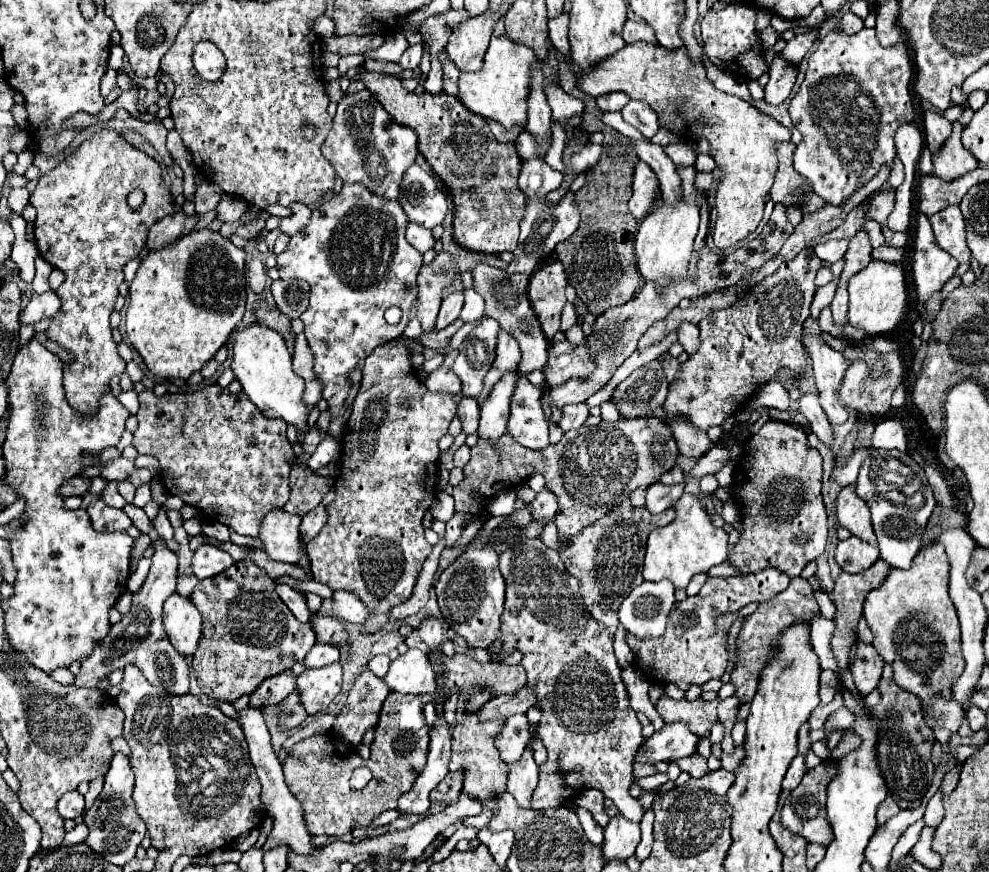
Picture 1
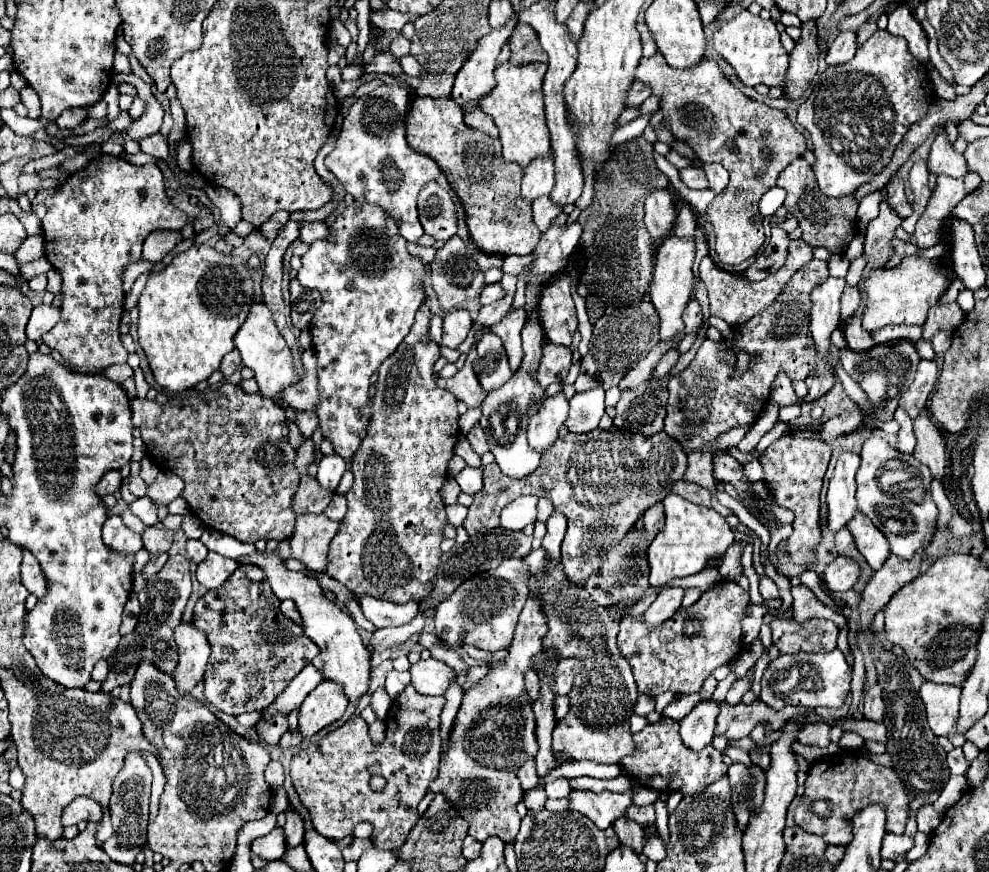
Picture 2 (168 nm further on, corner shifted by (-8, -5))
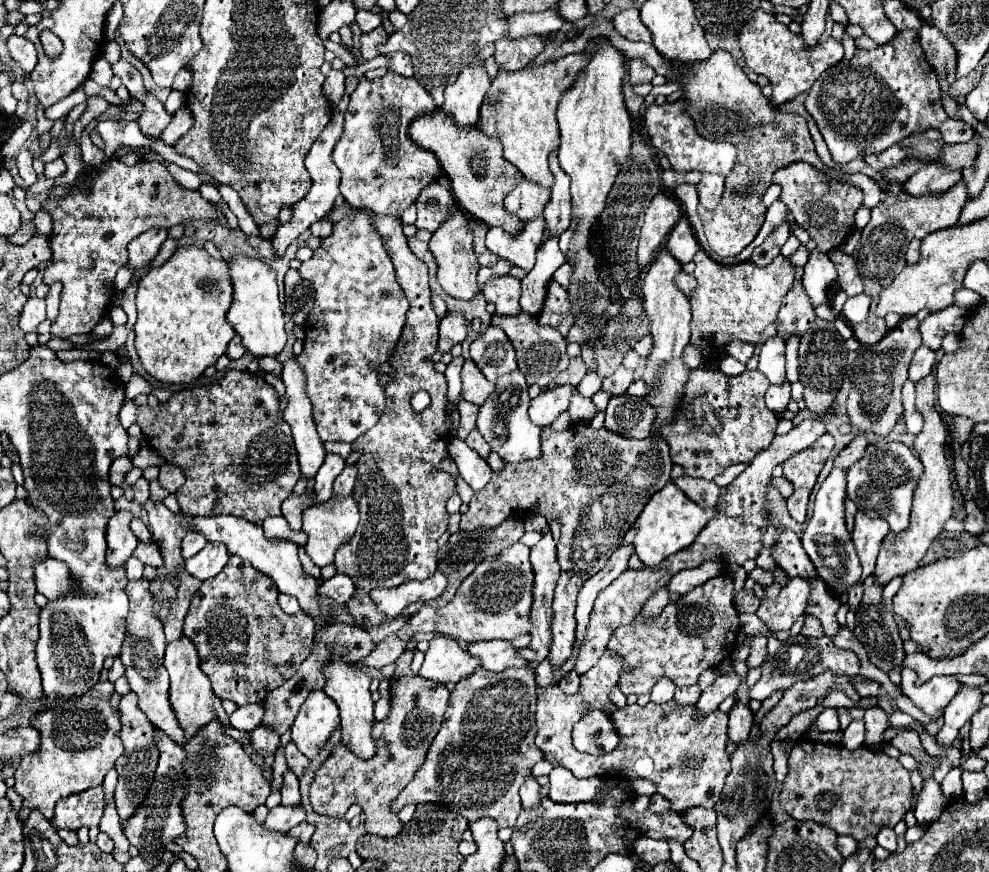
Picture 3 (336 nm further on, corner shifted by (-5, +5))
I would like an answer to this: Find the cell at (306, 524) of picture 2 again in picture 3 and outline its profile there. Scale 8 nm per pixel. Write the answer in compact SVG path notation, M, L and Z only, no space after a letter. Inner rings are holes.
M350 495L350 497L332 497L326 503L318 503L318 505L308 507L302 513L302 519L304 519L302 529L308 535L308 543L306 543L304 549L318 567L324 567L324 565L334 563L336 549L340 549L340 545L348 543L352 533L356 533L356 525L360 521L360 511L358 511L354 495Z

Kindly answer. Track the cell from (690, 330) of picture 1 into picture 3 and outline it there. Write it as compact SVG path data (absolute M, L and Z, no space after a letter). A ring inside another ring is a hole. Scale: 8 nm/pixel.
M680 271L680 273L676 275L676 285L678 285L686 295L690 295L690 293L696 289L696 279L694 279L694 275Z

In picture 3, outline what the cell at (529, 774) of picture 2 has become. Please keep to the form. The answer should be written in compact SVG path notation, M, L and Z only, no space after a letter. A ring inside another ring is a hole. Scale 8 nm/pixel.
M534 777L526 779L526 783L520 787L520 797L522 797L522 807L528 807L528 809L536 809L536 805L540 805L540 801L544 799L540 795L540 785Z

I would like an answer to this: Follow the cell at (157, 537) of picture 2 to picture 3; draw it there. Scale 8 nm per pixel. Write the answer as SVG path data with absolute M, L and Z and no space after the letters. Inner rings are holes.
M138 543L138 547L134 549L134 557L140 559L144 565L152 565L152 567L162 567L162 557L160 557L160 551L154 543Z

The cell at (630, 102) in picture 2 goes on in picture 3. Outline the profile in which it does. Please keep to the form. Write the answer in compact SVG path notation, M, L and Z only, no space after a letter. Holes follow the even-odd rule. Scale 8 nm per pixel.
M632 59L630 61L630 83L646 83L646 81L652 81L654 79L654 69L650 65L646 65L642 59Z

